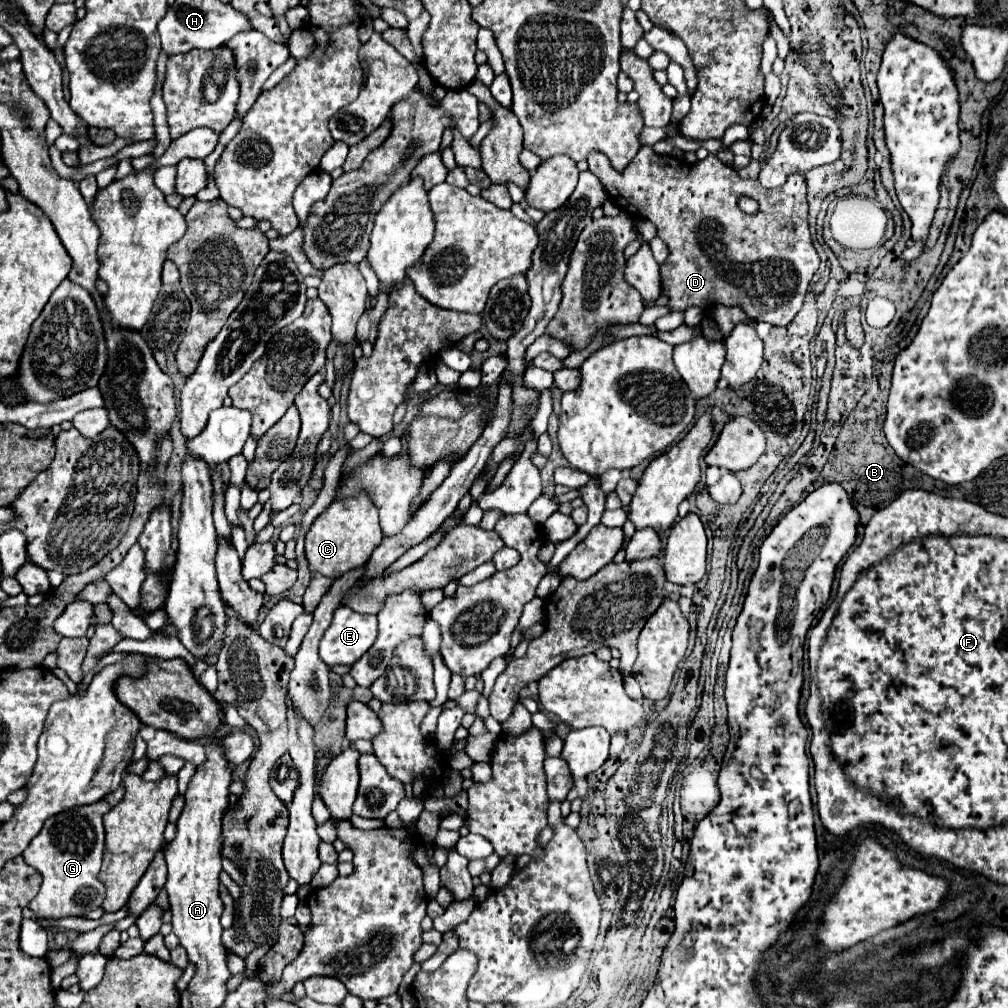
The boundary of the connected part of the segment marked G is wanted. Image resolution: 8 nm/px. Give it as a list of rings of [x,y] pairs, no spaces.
[[[106,800],[72,808],[50,816],[44,828],[24,850],[24,862],[42,874],[42,888],[28,908],[44,920],[60,920],[66,916],[84,916],[102,906],[106,886],[98,880],[104,858],[104,826],[102,816],[110,810]]]

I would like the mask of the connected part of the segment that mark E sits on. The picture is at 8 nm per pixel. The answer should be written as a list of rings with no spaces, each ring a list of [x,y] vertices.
[[[340,606],[334,612],[332,624],[320,640],[320,658],[328,666],[352,666],[374,644],[378,620],[370,614],[358,614],[352,608]]]

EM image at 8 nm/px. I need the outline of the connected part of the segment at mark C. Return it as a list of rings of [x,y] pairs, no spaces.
[[[366,494],[356,498],[334,500],[310,526],[306,534],[306,560],[312,574],[322,574],[336,580],[348,570],[360,568],[366,564],[374,548],[380,544],[382,534],[378,526],[378,510]]]

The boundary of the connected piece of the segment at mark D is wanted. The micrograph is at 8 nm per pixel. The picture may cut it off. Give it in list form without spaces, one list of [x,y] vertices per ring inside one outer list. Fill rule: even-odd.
[[[642,146],[624,172],[616,172],[602,152],[592,152],[588,156],[588,166],[590,172],[594,172],[606,186],[610,200],[622,212],[650,220],[656,230],[660,230],[660,238],[670,248],[670,256],[660,272],[662,290],[670,296],[668,306],[672,310],[686,310],[688,306],[706,308],[716,300],[720,304],[742,306],[756,322],[770,322],[774,326],[786,326],[798,314],[808,284],[820,266],[820,258],[808,230],[806,182],[802,174],[792,174],[784,186],[768,190],[762,188],[758,180],[742,180],[732,166],[720,162],[712,154],[696,164],[688,164],[674,156],[654,156],[650,146]],[[742,194],[760,202],[758,214],[744,214],[738,208],[738,196]]]

